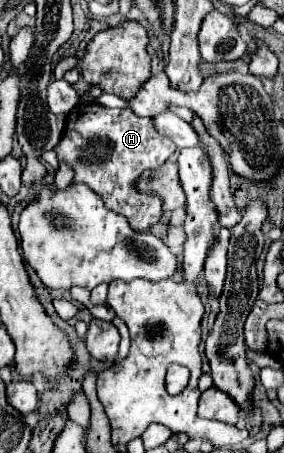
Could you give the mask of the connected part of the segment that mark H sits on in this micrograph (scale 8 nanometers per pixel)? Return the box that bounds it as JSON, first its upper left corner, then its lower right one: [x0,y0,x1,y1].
[55,102,177,232]

